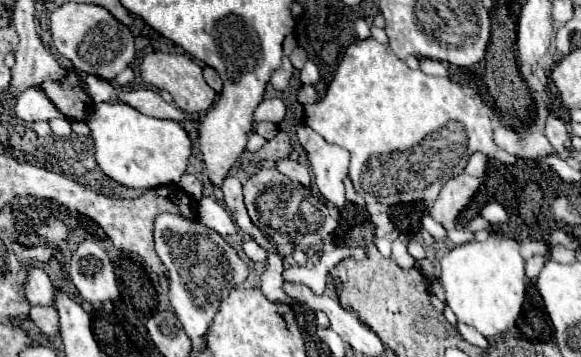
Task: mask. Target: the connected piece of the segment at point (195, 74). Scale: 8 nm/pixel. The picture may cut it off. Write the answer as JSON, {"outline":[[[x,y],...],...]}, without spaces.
{"outline":[[[165,51],[149,53],[141,63],[141,79],[157,89],[169,91],[173,97],[173,103],[187,113],[207,111],[215,103],[215,97],[217,97],[217,93],[205,83],[203,73],[201,73],[201,65],[197,65],[185,53],[165,53]]]}

